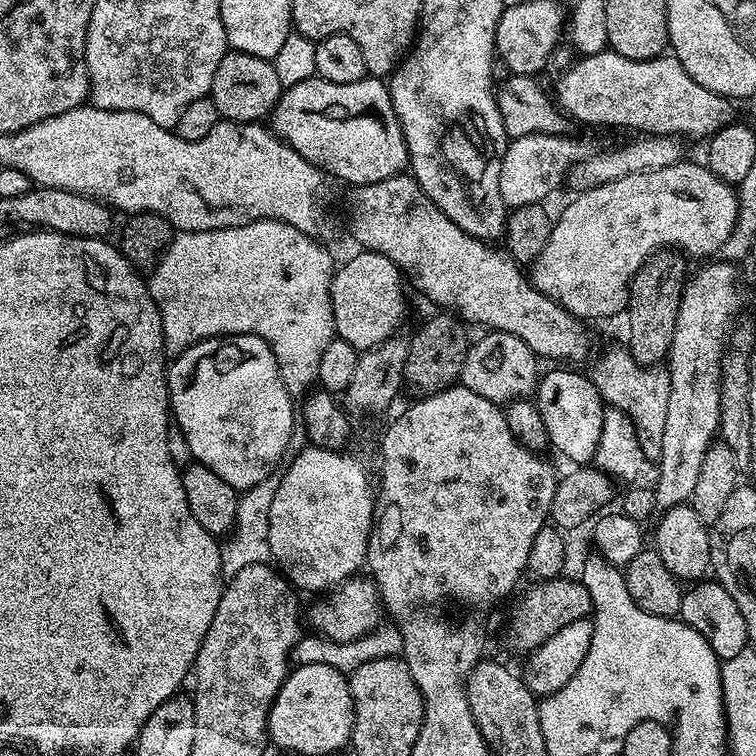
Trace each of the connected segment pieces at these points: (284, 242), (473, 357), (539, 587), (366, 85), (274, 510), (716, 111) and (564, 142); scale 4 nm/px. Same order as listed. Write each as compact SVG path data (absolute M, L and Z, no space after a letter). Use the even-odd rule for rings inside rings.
M255 220L237 228L205 232L177 231L146 280L148 293L160 308L165 353L175 358L200 340L254 334L272 347L289 394L303 397L317 383L322 350L336 336L330 298L334 263L320 243L281 220Z
M490 330L469 347L459 381L464 388L473 390L492 403L507 404L513 399L525 399L535 393L542 370L538 364L539 357L517 335Z
M579 579L541 580L533 583L533 588L528 588L516 600L512 613L508 616L508 636L516 648L521 648L524 654L531 653L550 638L550 634L558 634L562 626L570 626L570 622L578 622L591 617L592 599L586 586Z
M367 75L358 82L345 84L313 78L284 88L280 101L270 113L270 127L294 151L302 154L306 162L310 162L329 177L337 176L338 179L345 180L351 186L382 182L382 178L401 175L408 168L406 138L394 114L387 83L378 76Z
M309 446L291 457L287 464L279 473L280 481L277 479L274 484L269 516L270 560L284 579L301 593L323 593L343 584L365 567L368 539L376 515L374 480L368 477L367 466L358 457L351 456L348 450Z
M605 50L576 59L580 60L574 61L561 74L554 91L565 117L572 119L573 116L584 124L617 124L620 128L633 128L636 134L681 138L707 138L733 123L733 101L694 82L675 55L661 54L653 60L631 60Z
M530 134L512 140L502 158L500 189L505 205L509 209L522 204L539 204L547 201L547 196L562 184L568 170L589 155L590 148L584 140L575 140L569 134Z

